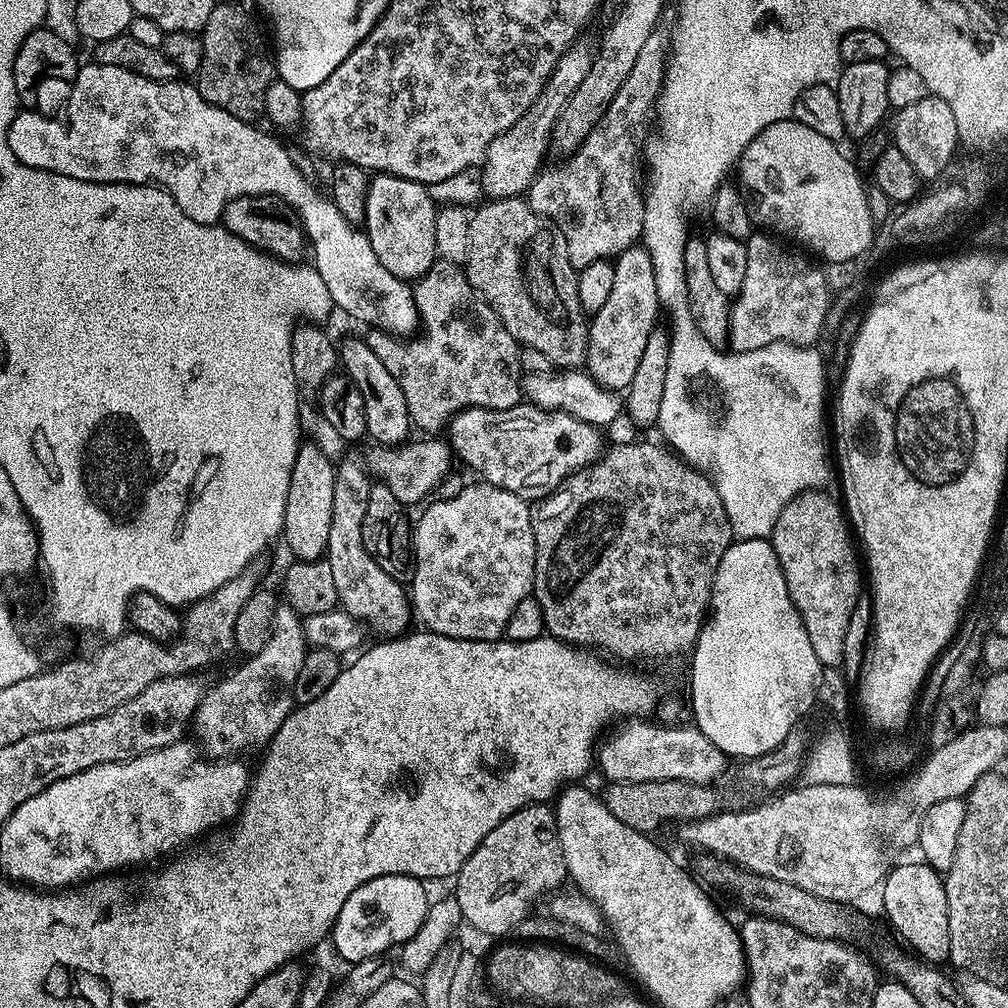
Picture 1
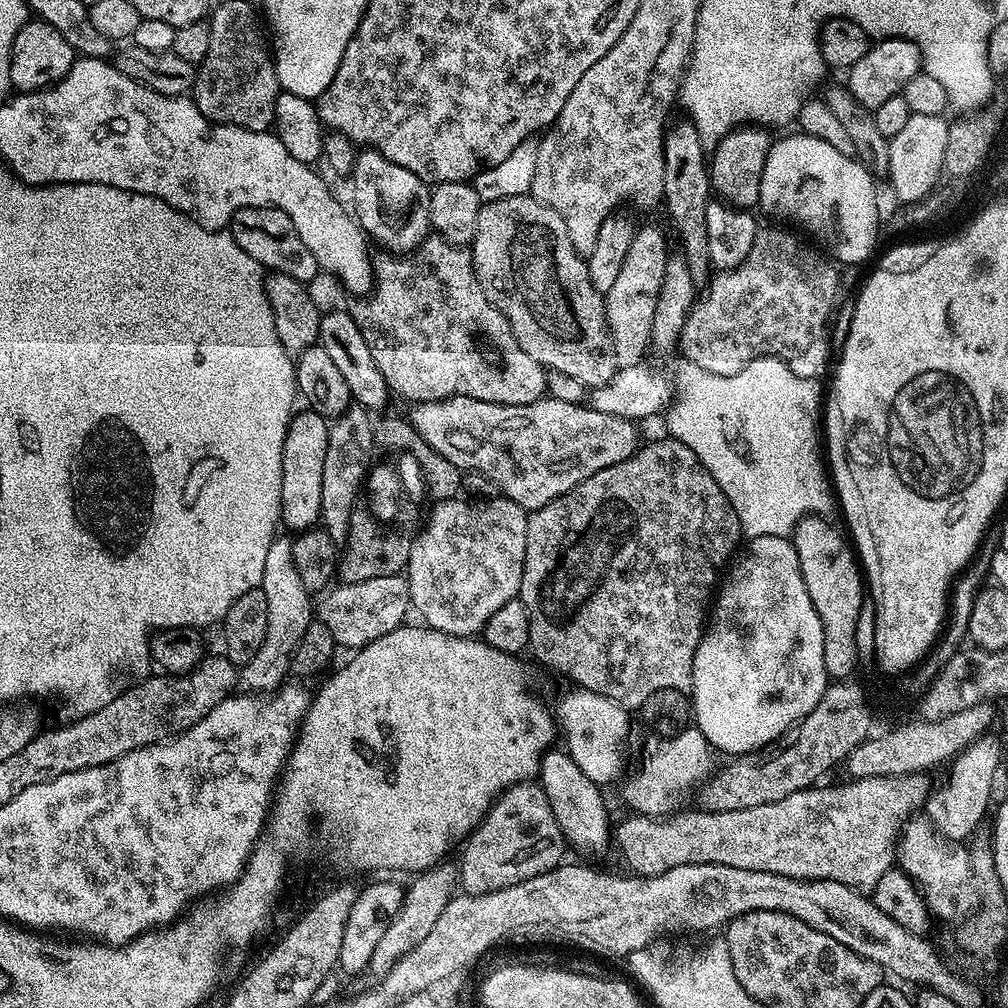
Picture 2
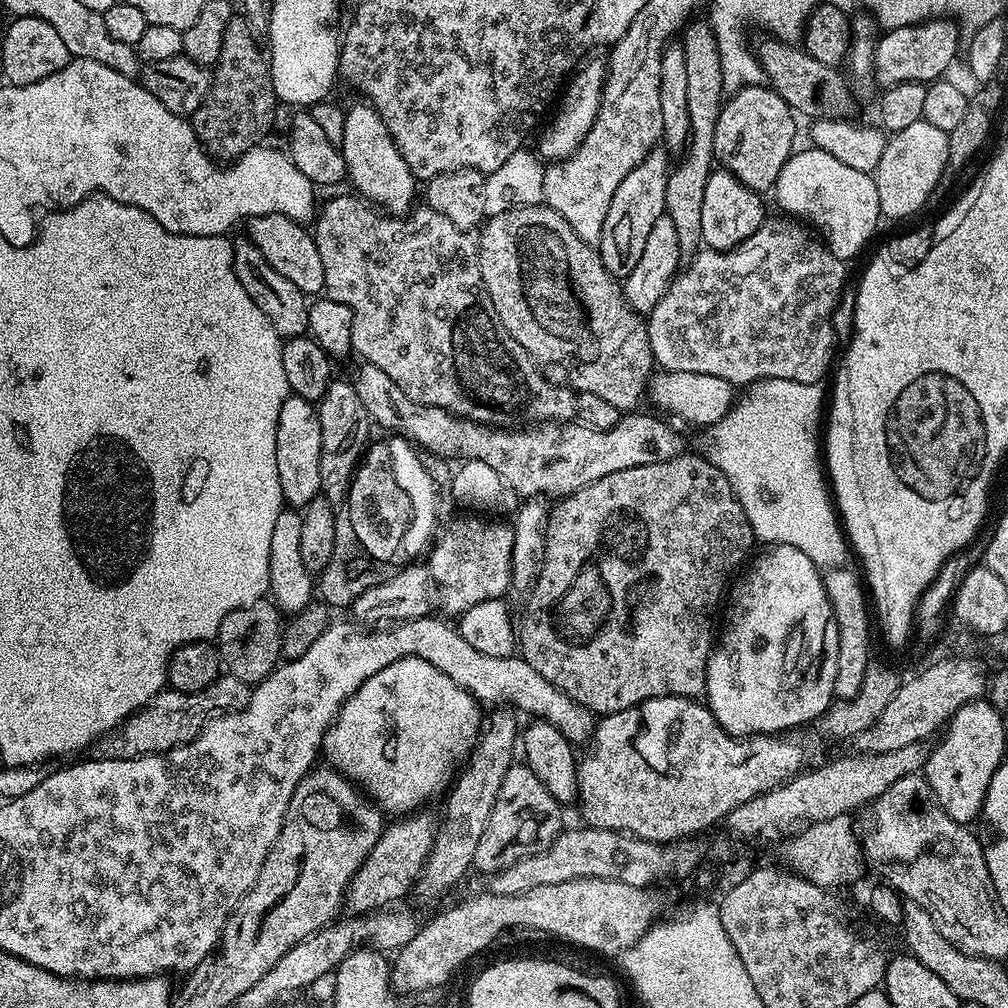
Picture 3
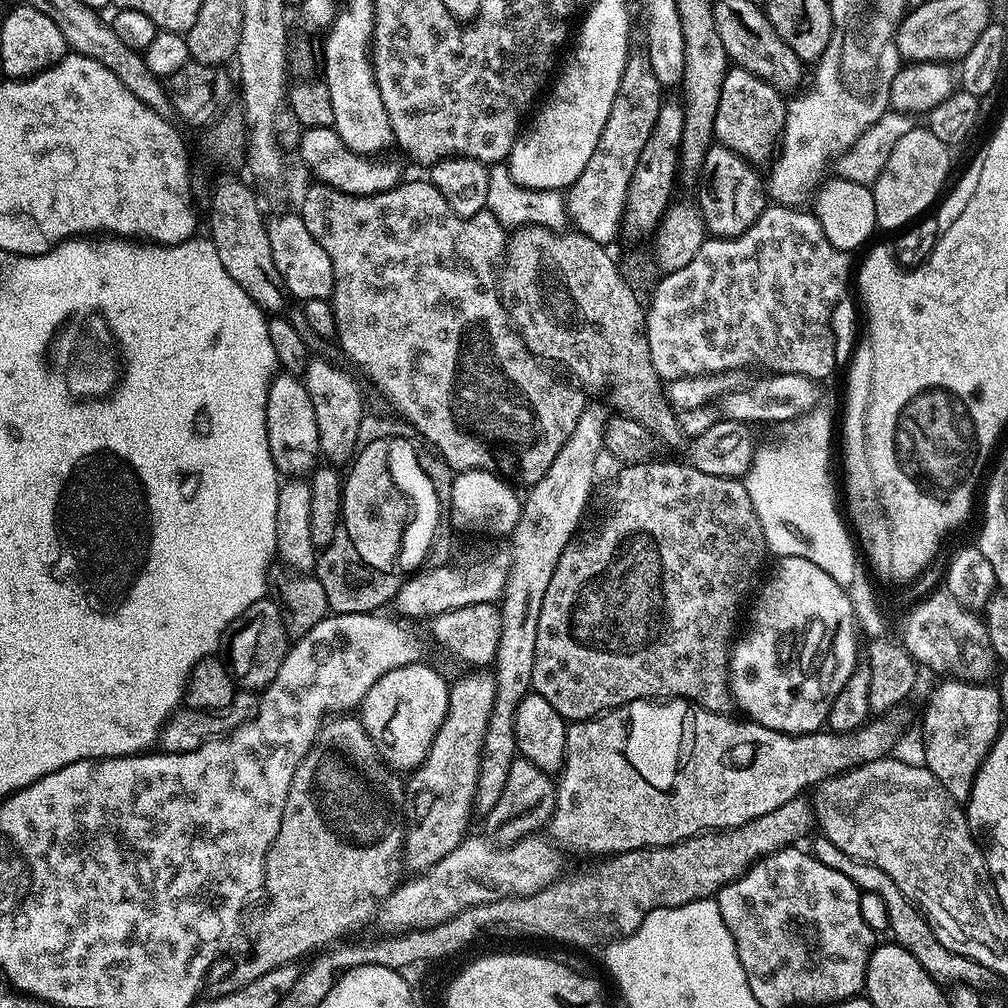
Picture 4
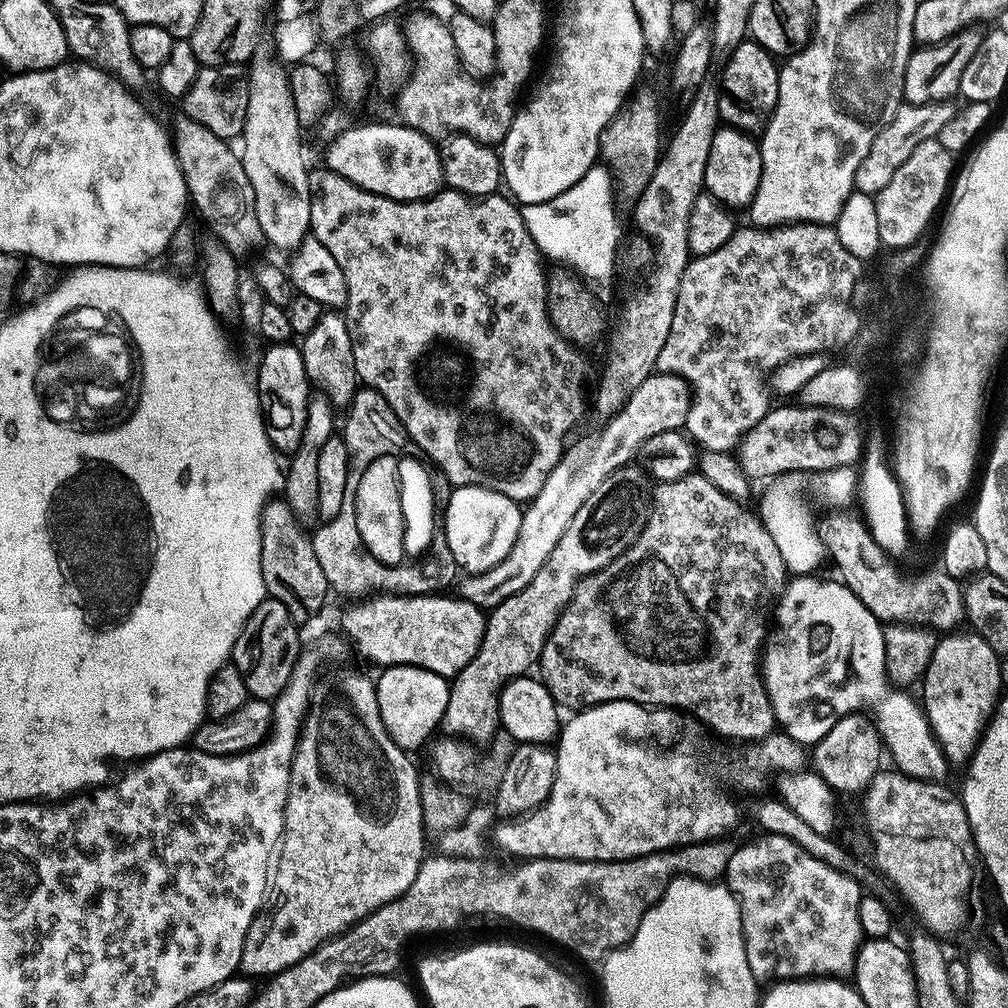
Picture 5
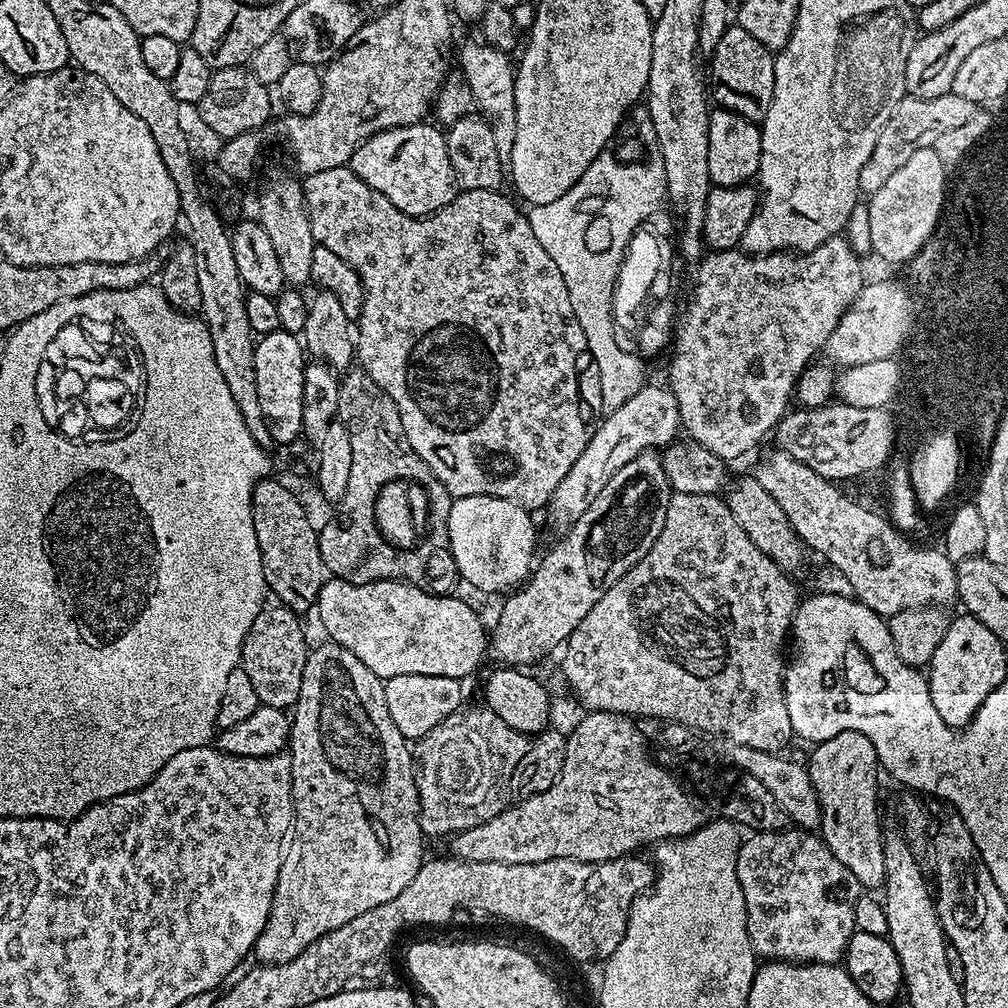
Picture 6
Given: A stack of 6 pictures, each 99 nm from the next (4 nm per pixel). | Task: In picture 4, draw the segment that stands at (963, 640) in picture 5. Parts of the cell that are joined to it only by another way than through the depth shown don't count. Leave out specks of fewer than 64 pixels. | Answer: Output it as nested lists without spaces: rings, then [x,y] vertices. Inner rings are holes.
[[[959,678],[941,679],[940,685],[932,692],[932,697],[928,700],[928,709],[924,712],[924,760],[923,767],[928,768],[946,786],[946,794],[950,798],[967,802],[972,793],[974,778],[994,742],[998,738],[1002,721],[1000,719],[1006,716],[1005,709],[1000,707],[1000,690],[999,687],[991,683],[972,683],[969,680]]]

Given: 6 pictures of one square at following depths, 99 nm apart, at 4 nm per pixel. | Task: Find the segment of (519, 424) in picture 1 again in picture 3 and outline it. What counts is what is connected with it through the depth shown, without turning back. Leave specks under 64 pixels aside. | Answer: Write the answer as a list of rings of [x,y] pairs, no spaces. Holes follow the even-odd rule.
[[[361,363],[352,383],[362,404],[366,407],[369,419],[383,426],[385,431],[405,436],[407,440],[418,445],[425,452],[433,452],[436,456],[460,456],[461,461],[481,460],[502,474],[502,478],[516,491],[520,498],[563,498],[577,492],[590,482],[598,482],[598,478],[606,478],[606,474],[614,474],[618,470],[630,470],[634,466],[650,466],[654,462],[666,462],[670,458],[681,455],[685,451],[685,437],[674,430],[659,415],[647,416],[641,410],[621,415],[617,424],[610,429],[594,429],[579,422],[540,422],[528,426],[525,432],[512,432],[508,426],[480,424],[477,420],[469,420],[455,416],[445,408],[435,408],[410,398],[392,378],[373,364]]]

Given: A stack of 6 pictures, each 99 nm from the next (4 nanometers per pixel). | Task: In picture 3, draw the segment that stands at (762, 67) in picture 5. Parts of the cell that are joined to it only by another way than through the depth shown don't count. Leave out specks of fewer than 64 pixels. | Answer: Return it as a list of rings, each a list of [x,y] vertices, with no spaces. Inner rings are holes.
[[[763,83],[737,88],[729,96],[732,97],[729,100],[727,97],[721,103],[718,122],[714,126],[714,154],[719,167],[734,174],[734,178],[738,178],[742,186],[761,194],[771,193],[776,187],[782,166],[792,157],[794,151],[792,143],[796,140],[797,113],[793,112],[789,104],[771,86],[765,86]]]

